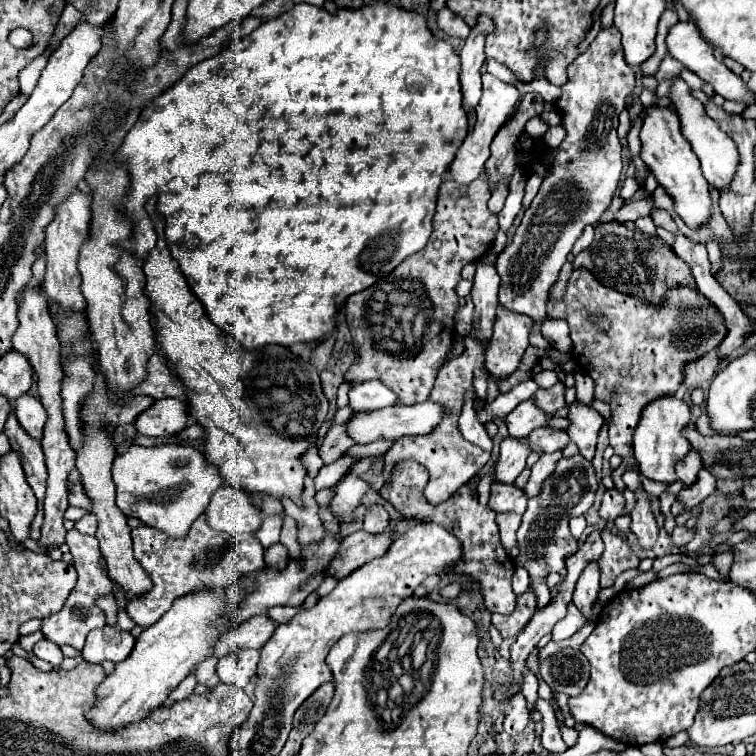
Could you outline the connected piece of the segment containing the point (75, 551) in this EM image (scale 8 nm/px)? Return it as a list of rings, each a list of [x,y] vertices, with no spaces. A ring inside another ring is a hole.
[[[68,530],[66,532],[66,540],[64,540],[70,548],[70,554],[74,558],[74,568],[78,572],[78,582],[74,586],[74,590],[70,592],[66,604],[62,606],[60,612],[56,614],[50,614],[48,618],[42,618],[42,634],[46,638],[50,638],[52,642],[56,642],[58,646],[62,644],[70,644],[72,648],[76,650],[82,650],[84,646],[84,640],[86,640],[86,634],[94,628],[102,628],[106,624],[106,616],[100,608],[96,608],[94,600],[96,596],[100,594],[110,594],[112,592],[112,584],[110,584],[110,578],[98,568],[98,562],[100,562],[100,548],[98,548],[98,542],[94,536],[84,536],[80,534],[78,530]]]

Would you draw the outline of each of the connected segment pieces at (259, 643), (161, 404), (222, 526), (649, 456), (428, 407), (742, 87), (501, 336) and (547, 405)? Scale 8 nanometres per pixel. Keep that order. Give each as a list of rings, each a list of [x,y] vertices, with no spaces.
[[[266,614],[250,618],[248,622],[242,622],[240,626],[224,634],[220,642],[216,642],[214,658],[222,658],[234,650],[262,648],[274,634],[274,628],[276,628],[276,622],[272,622]]]
[[[164,398],[154,400],[154,404],[136,418],[134,426],[144,436],[166,438],[184,430],[186,420],[188,420],[186,404],[176,398]]]
[[[220,486],[220,490],[212,494],[204,516],[208,526],[230,534],[237,543],[248,540],[262,524],[260,508],[232,486]]]
[[[660,398],[650,402],[644,412],[642,418],[634,430],[634,456],[638,460],[638,468],[640,474],[654,480],[654,482],[662,482],[662,484],[672,484],[676,482],[676,472],[674,466],[680,458],[684,458],[690,452],[690,442],[682,436],[684,426],[690,420],[690,406],[678,398]]]
[[[432,400],[412,404],[412,406],[396,404],[396,406],[372,410],[372,412],[356,414],[352,420],[348,420],[348,434],[356,444],[368,444],[368,442],[374,442],[374,440],[380,440],[380,438],[396,440],[396,438],[402,438],[402,436],[424,436],[424,434],[430,434],[442,422],[444,414],[446,414],[444,406],[440,406]]]
[[[676,22],[666,36],[666,44],[668,44],[668,52],[672,54],[672,58],[676,58],[678,62],[682,62],[690,72],[694,72],[696,76],[700,76],[704,82],[714,86],[714,92],[720,94],[726,100],[738,100],[738,102],[746,102],[746,104],[754,104],[754,94],[746,88],[746,84],[742,82],[740,76],[736,76],[732,70],[728,70],[722,62],[718,62],[712,54],[712,46],[710,42],[706,42],[698,30],[698,26],[694,22]]]
[[[498,306],[494,334],[486,348],[486,368],[492,376],[506,378],[518,368],[520,358],[530,344],[528,336],[532,326],[532,318]]]
[[[558,382],[556,386],[552,386],[548,390],[538,390],[532,398],[536,400],[536,406],[540,406],[540,410],[554,416],[564,406],[564,390],[566,390],[564,384]]]

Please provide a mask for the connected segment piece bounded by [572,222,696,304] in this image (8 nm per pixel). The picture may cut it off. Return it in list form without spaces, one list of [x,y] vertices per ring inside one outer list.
[[[616,222],[598,224],[592,246],[588,250],[580,252],[574,258],[572,266],[590,270],[608,288],[648,300],[652,304],[662,302],[662,298],[670,286],[696,286],[696,282],[690,274],[690,268],[672,252],[672,248],[668,244],[664,244],[660,238],[646,236],[640,230],[626,234],[624,228],[620,230],[620,226]]]

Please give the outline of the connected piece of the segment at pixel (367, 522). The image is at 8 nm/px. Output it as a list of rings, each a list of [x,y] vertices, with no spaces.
[[[374,504],[374,506],[368,506],[368,512],[366,512],[366,518],[364,518],[364,530],[370,532],[370,534],[380,534],[384,532],[388,526],[388,512],[382,504]]]

